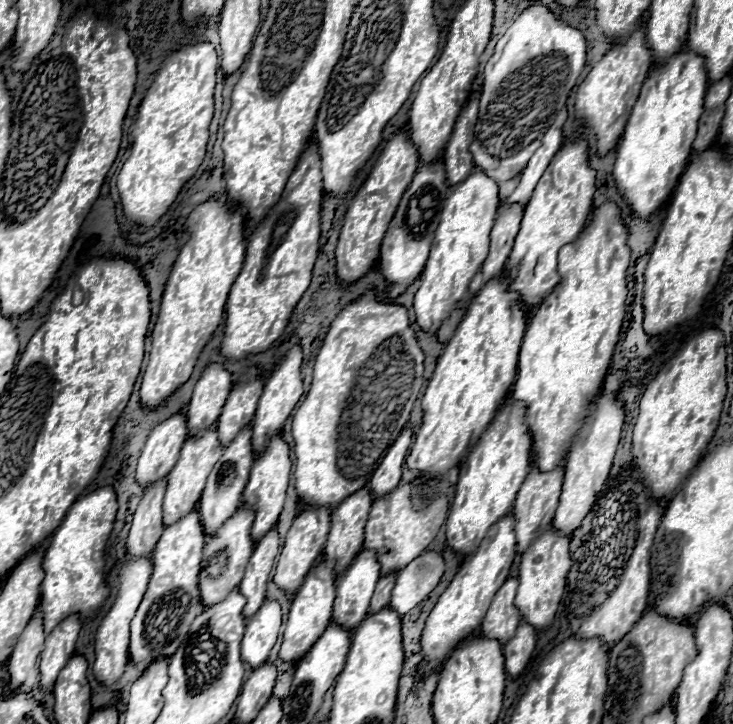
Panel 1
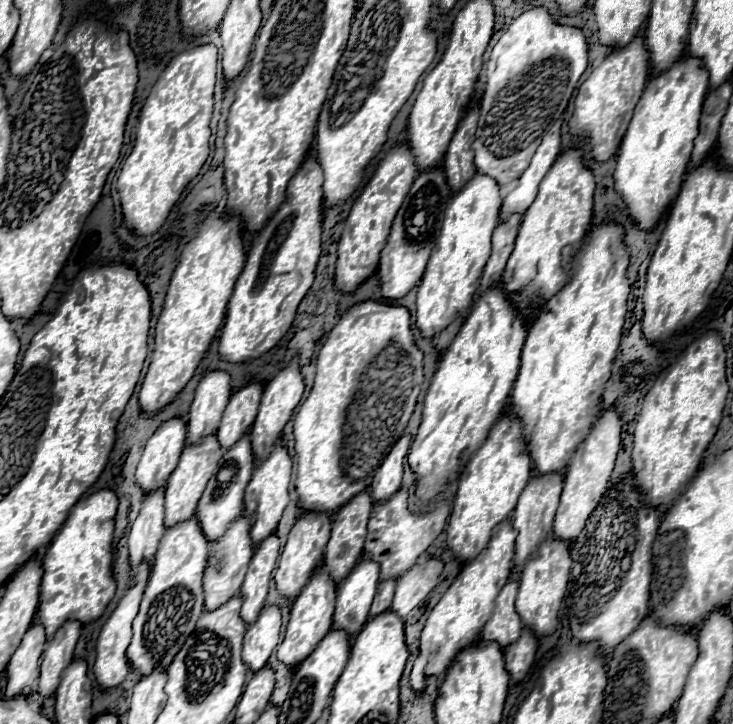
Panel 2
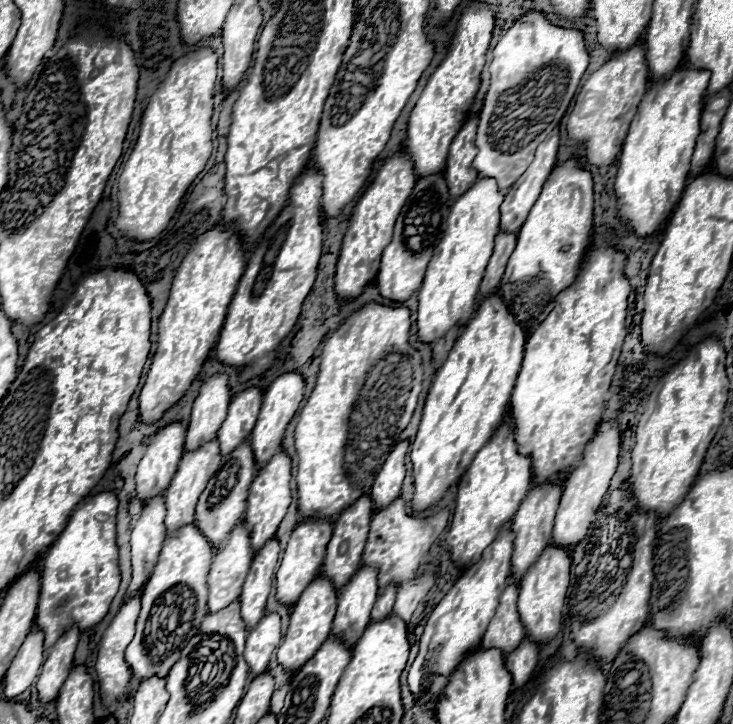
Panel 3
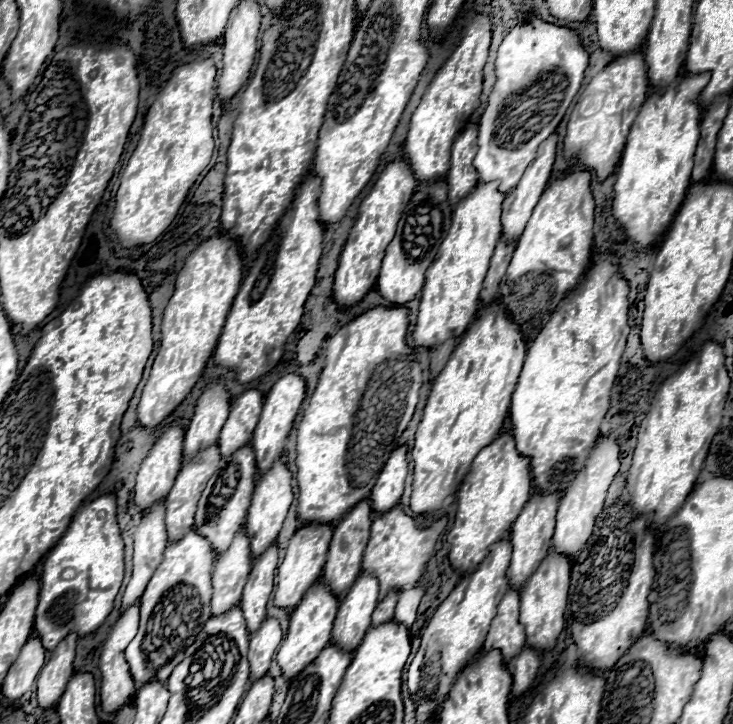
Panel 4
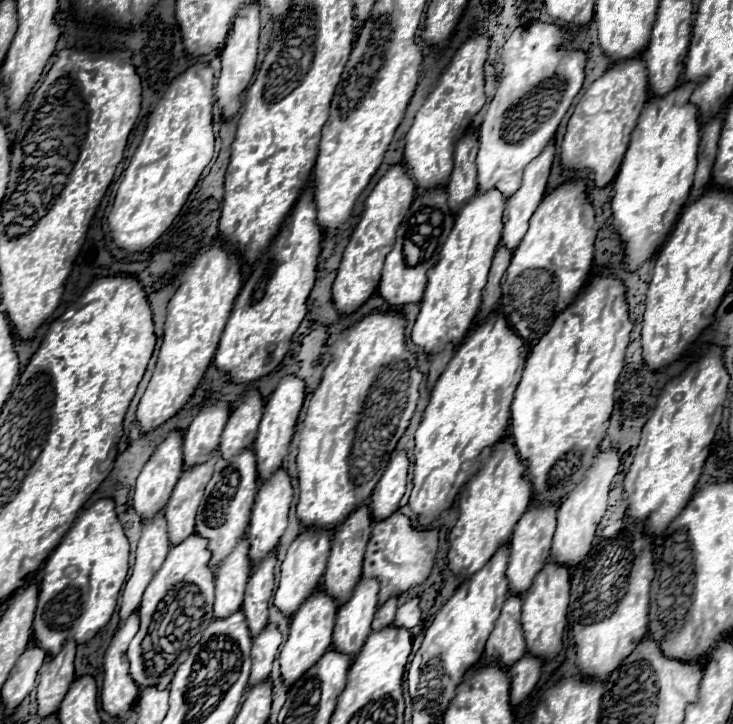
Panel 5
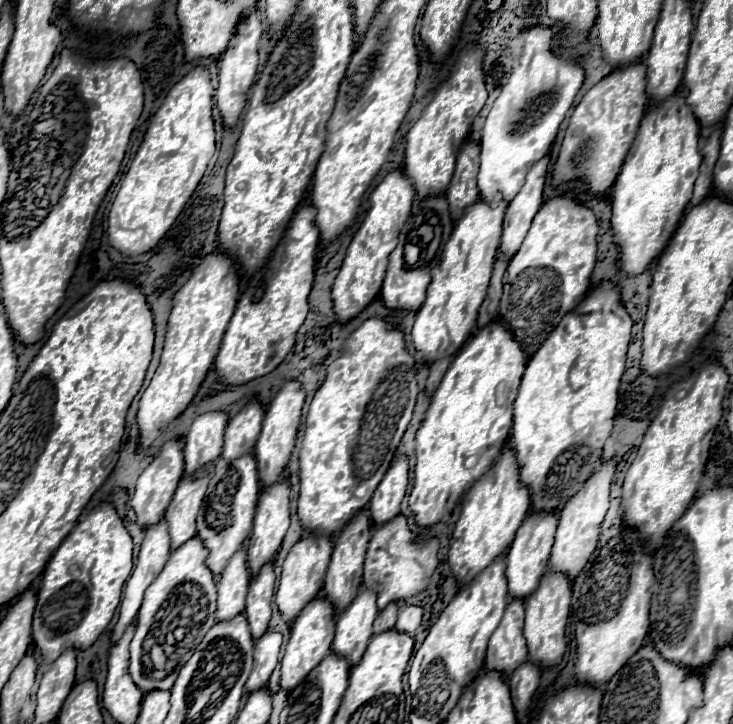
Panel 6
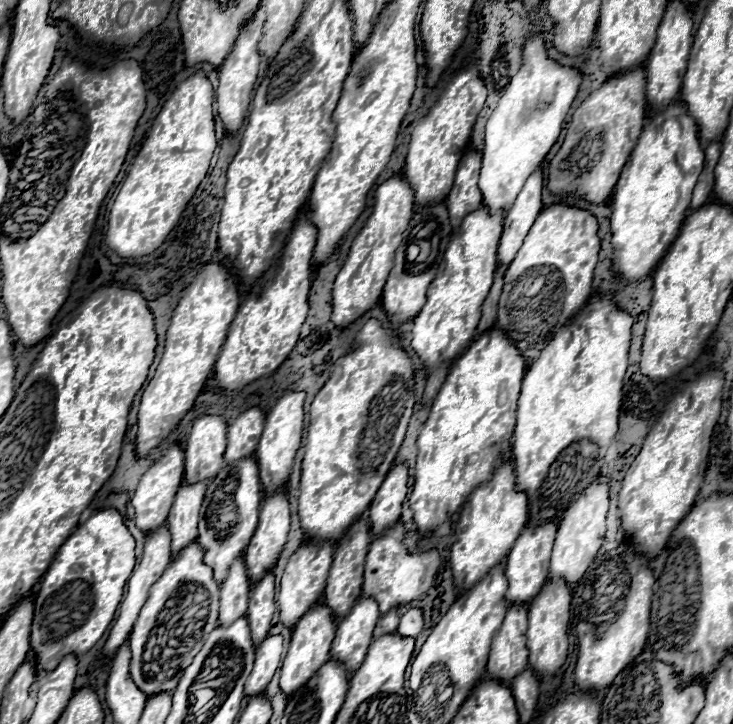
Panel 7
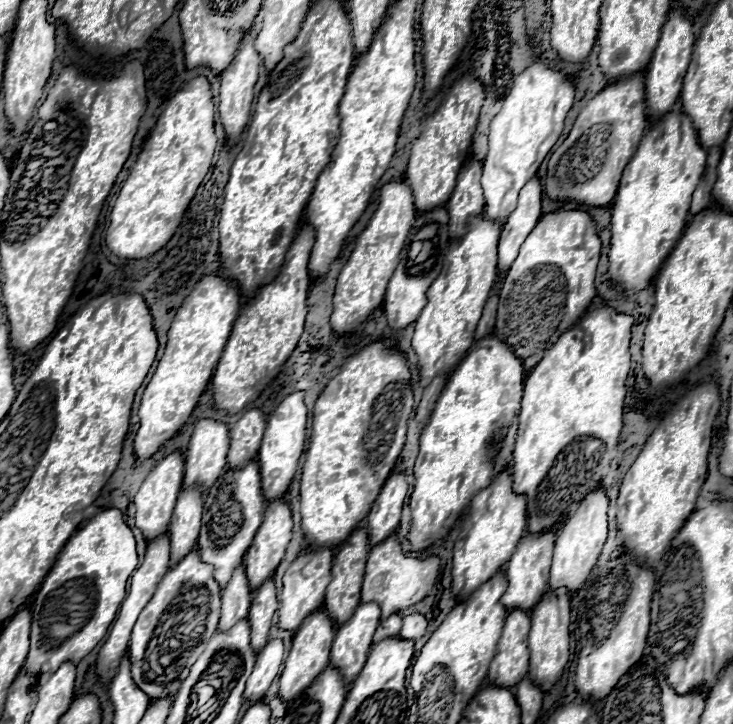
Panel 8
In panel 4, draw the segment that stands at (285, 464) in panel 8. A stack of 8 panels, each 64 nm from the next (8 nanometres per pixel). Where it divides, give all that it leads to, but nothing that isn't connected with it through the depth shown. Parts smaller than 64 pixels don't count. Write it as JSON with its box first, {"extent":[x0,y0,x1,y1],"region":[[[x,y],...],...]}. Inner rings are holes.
{"extent":[252,374,304,472],"region":[[[298,374],[282,376],[272,386],[272,390],[266,394],[262,414],[260,414],[260,422],[258,422],[258,426],[254,430],[254,436],[252,436],[252,448],[256,452],[256,466],[258,466],[260,472],[266,472],[272,466],[272,462],[282,456],[286,436],[292,428],[294,416],[298,414],[298,408],[300,408],[302,400],[304,400],[304,380]]]}

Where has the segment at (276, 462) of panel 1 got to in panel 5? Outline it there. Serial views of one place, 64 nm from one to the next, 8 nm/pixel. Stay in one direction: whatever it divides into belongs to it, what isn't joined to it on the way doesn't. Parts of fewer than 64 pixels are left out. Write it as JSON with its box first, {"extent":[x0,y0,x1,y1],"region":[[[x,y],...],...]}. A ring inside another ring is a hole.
{"extent":[248,468,292,564],"region":[[[278,468],[266,482],[262,482],[262,486],[258,488],[258,494],[254,498],[254,512],[250,514],[252,520],[252,528],[248,524],[248,540],[250,540],[250,560],[252,564],[258,564],[262,558],[266,558],[268,552],[272,552],[282,536],[282,532],[288,526],[288,510],[292,504],[292,484],[290,484],[290,476],[286,470]]]}

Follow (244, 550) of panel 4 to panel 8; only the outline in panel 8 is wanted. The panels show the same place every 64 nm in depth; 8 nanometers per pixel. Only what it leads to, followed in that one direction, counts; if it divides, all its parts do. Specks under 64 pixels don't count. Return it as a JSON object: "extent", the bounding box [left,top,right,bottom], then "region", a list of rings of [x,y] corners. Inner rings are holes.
{"extent":[218,564,250,630],"region":[[[240,564],[222,590],[222,614],[218,630],[230,630],[230,626],[234,626],[238,620],[244,620],[248,616],[250,600],[248,578],[244,574],[244,564]]]}

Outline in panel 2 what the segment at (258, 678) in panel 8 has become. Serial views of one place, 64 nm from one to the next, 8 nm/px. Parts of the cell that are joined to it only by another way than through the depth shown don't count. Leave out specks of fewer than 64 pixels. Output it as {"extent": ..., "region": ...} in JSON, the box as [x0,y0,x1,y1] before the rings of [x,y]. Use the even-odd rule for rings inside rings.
{"extent":[242,604,280,672],"region":[[[276,604],[264,606],[258,614],[258,620],[248,626],[242,644],[242,660],[250,670],[258,672],[262,666],[266,666],[272,650],[278,644],[280,626],[280,608]]]}

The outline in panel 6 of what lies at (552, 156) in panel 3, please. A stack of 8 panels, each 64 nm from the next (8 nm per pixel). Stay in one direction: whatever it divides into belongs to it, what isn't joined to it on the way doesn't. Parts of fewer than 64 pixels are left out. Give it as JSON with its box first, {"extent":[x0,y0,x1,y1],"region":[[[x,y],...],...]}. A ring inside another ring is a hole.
{"extent":[500,154,550,260],"region":[[[550,154],[534,162],[534,166],[530,166],[522,190],[514,196],[514,200],[506,208],[504,234],[500,244],[500,252],[506,256],[506,260],[510,260],[518,252],[518,246],[528,234],[534,214],[542,206],[542,192],[544,192],[548,162],[550,162]]]}

